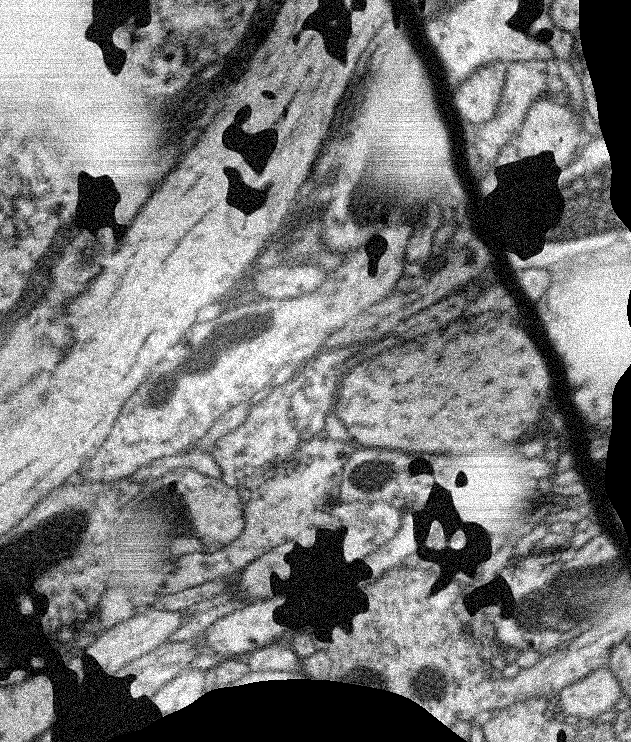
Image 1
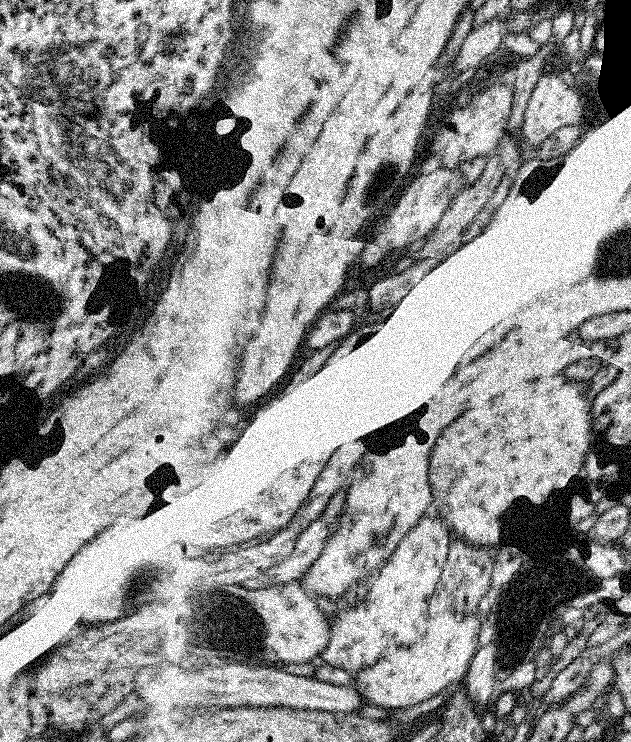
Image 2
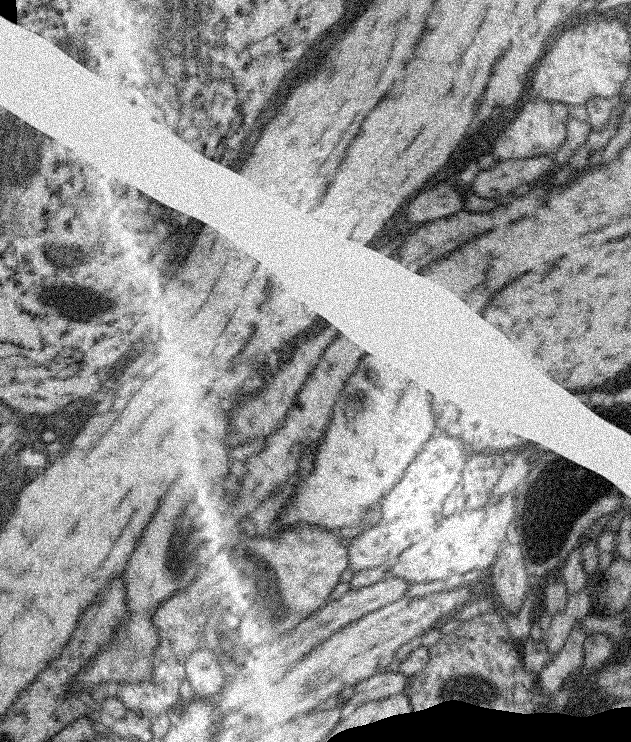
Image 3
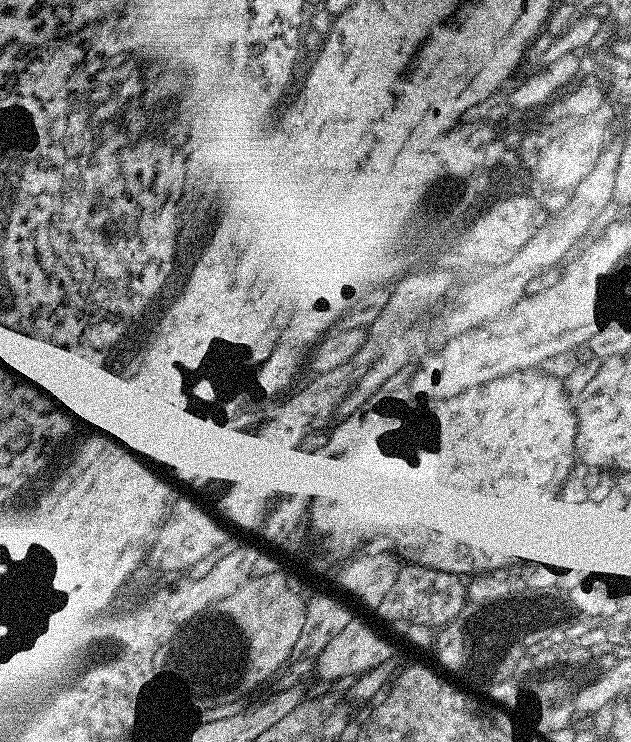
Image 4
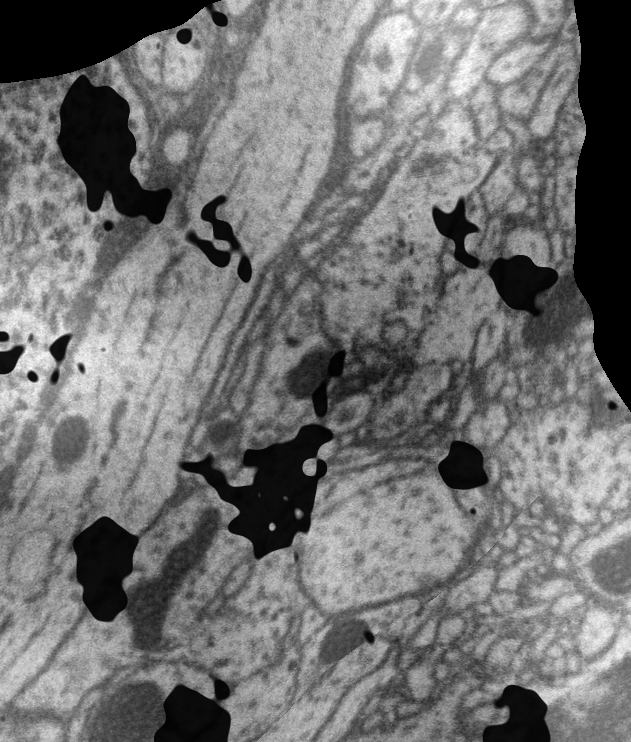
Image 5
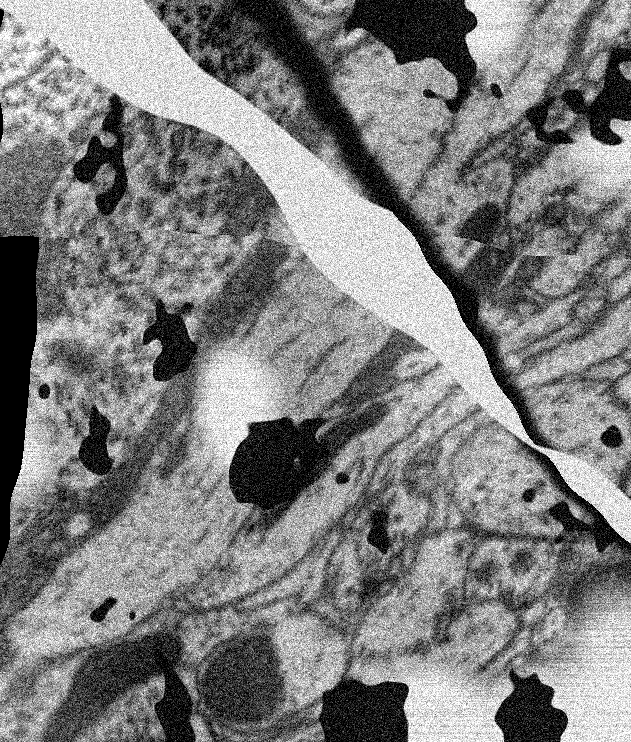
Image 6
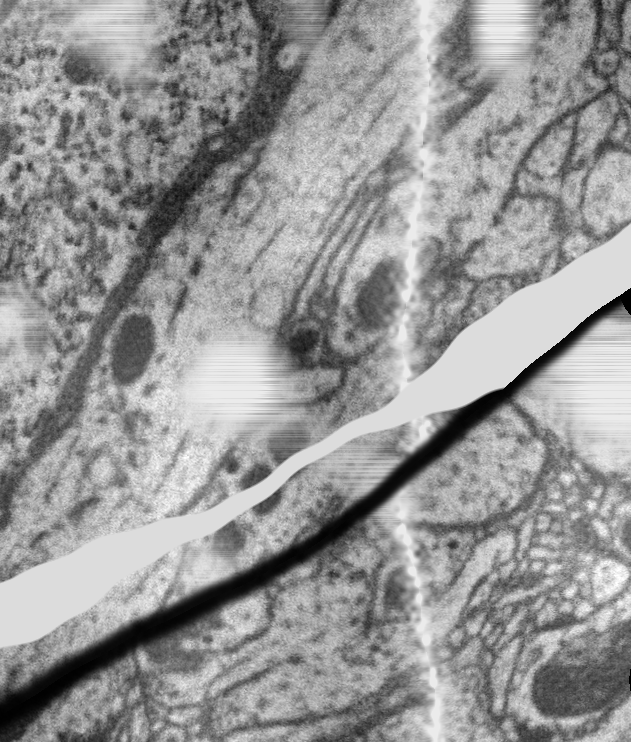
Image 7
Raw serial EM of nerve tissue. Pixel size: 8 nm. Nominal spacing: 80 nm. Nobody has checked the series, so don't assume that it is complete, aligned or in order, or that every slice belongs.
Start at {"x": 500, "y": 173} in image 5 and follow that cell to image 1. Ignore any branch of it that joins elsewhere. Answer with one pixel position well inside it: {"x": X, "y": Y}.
{"x": 525, "y": 81}

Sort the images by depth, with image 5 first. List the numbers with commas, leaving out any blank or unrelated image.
5, 7, 1, 6, 4, 2, 3

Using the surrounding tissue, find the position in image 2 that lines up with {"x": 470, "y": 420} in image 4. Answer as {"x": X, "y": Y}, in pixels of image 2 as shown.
{"x": 480, "y": 426}

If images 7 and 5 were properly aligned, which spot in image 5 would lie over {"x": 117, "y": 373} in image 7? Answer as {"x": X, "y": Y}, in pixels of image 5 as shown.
{"x": 59, "y": 461}

